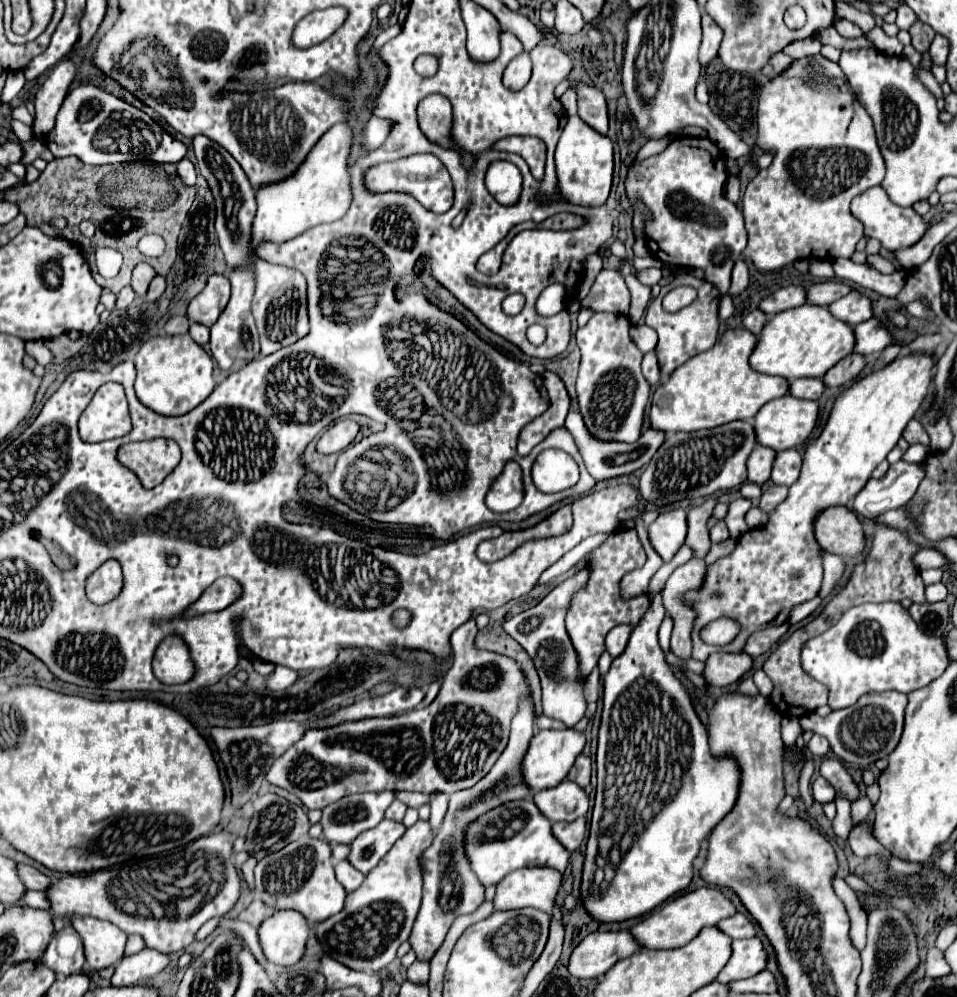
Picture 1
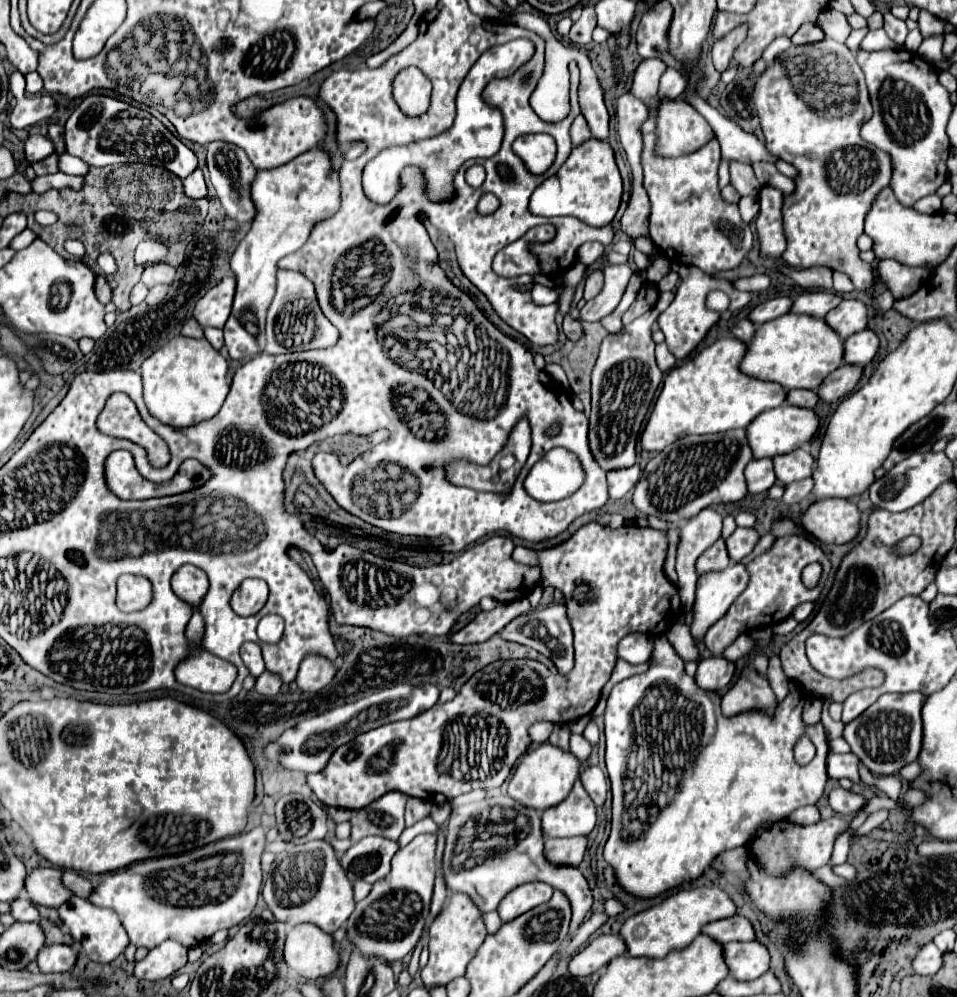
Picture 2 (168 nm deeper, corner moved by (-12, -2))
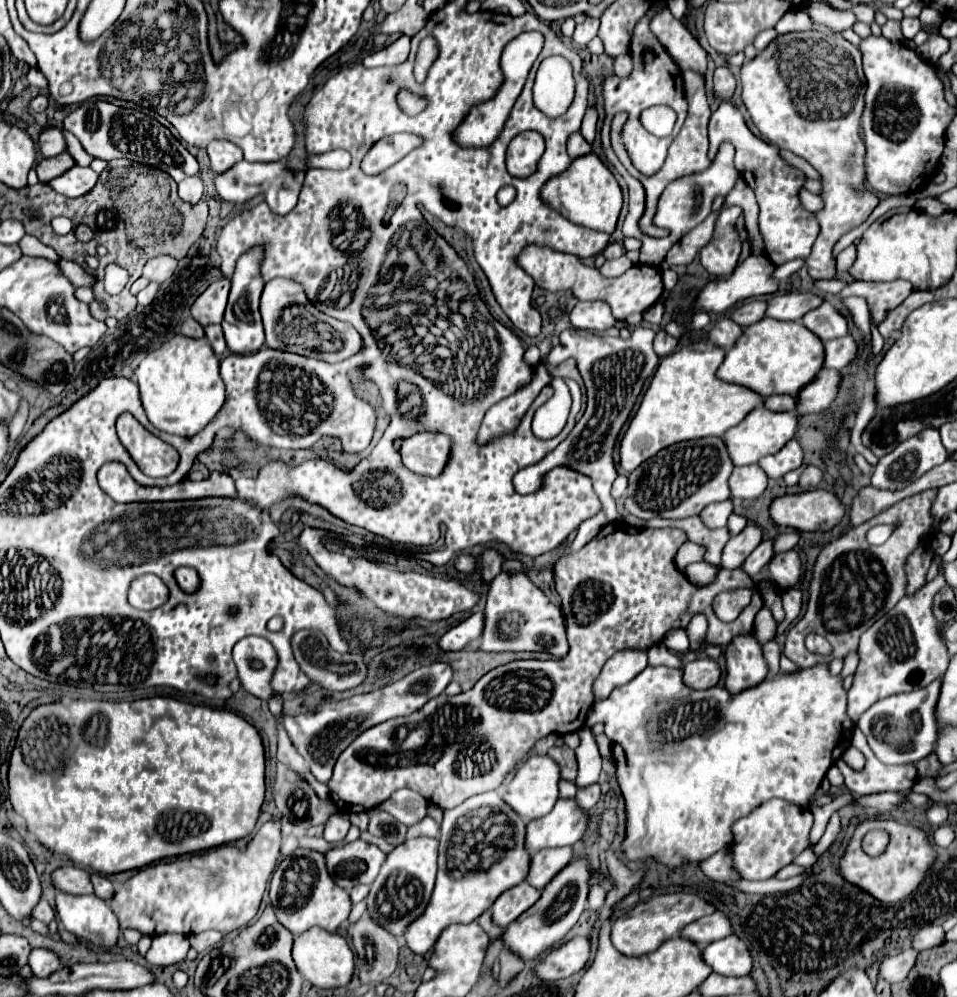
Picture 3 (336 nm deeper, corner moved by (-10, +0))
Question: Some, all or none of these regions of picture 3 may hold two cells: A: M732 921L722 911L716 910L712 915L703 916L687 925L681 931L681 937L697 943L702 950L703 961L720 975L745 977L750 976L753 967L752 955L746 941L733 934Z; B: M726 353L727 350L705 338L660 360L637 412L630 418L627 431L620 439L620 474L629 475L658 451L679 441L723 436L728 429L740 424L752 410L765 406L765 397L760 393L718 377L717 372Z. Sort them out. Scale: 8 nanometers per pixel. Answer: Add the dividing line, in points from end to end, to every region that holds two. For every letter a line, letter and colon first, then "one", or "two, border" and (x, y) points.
A: two, border (732, 934), (720, 940), (714, 940), (703, 948)
B: one

